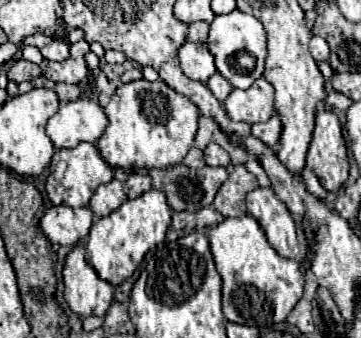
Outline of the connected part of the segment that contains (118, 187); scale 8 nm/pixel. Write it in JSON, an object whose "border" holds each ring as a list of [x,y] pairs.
{"border":[[[112,179],[106,185],[100,185],[96,189],[94,197],[90,199],[90,209],[94,211],[94,219],[102,219],[102,217],[110,215],[114,209],[118,209],[122,205],[124,199],[126,199],[126,193],[118,179]]]}

